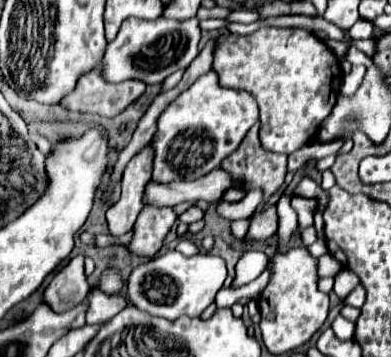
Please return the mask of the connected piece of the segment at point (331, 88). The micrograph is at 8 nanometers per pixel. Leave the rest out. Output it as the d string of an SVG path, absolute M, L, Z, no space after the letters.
M260 28L250 36L224 32L216 38L212 68L224 86L246 90L256 98L260 108L260 142L266 150L278 154L292 154L314 138L316 128L330 114L342 82L340 60L306 28Z

